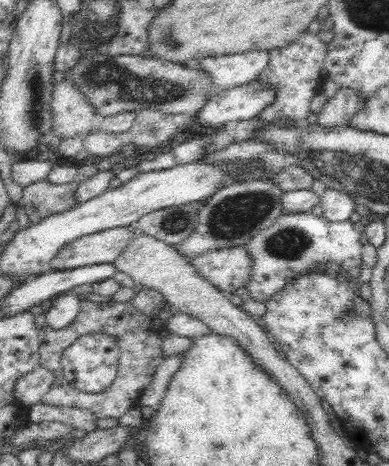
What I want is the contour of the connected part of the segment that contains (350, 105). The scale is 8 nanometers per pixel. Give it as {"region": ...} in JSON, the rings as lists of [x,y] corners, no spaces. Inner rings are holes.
{"region":[[[340,88],[329,98],[318,113],[317,124],[325,129],[350,127],[353,114],[361,107],[359,93],[350,88]]]}

